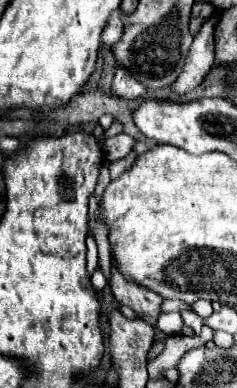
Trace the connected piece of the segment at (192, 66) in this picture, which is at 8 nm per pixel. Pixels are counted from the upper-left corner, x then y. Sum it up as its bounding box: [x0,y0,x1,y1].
[172,16,216,94]

